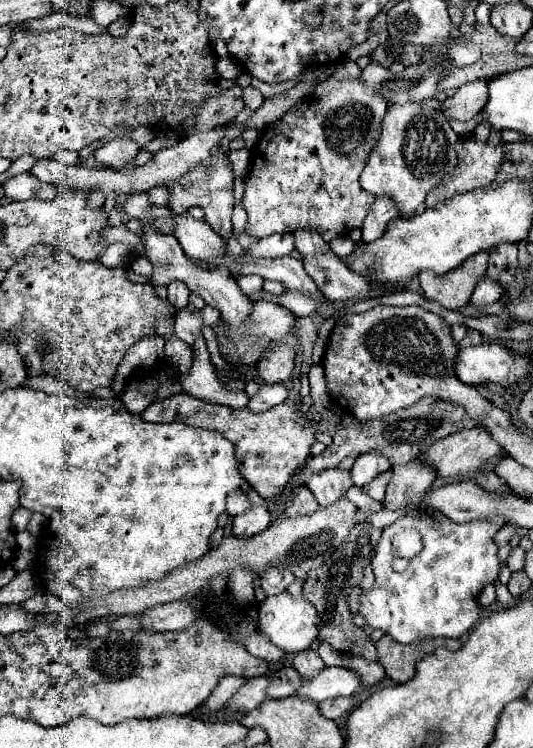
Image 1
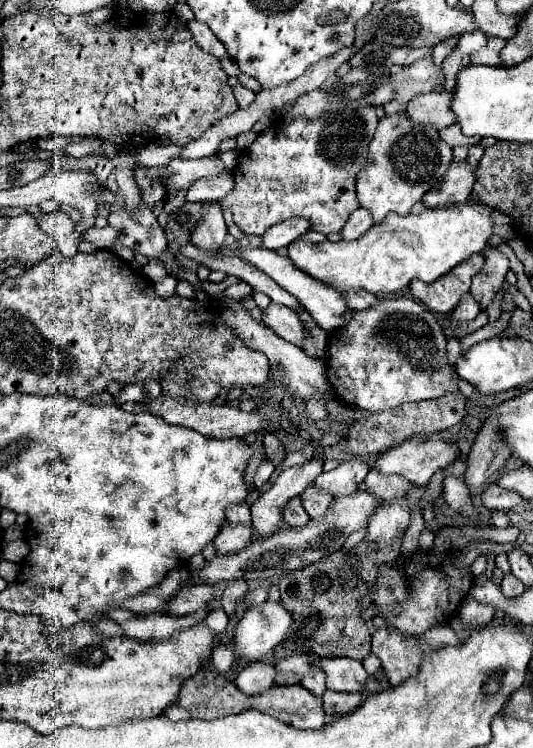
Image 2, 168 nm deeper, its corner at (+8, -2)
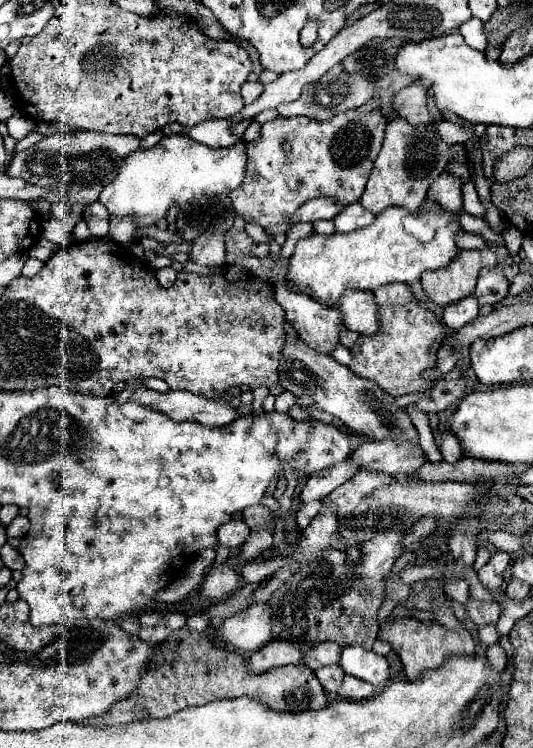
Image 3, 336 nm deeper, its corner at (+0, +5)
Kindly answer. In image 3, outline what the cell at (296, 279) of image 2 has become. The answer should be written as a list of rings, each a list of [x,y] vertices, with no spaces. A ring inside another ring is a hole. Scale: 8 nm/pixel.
[[[345,291],[343,297],[333,305],[343,315],[343,325],[351,331],[373,335],[375,329],[379,329],[377,323],[377,305],[373,301],[371,291]]]

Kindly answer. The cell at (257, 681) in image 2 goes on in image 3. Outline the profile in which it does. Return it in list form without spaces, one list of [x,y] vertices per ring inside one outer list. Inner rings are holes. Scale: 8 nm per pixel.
[[[271,641],[267,647],[255,651],[249,657],[249,671],[251,673],[267,673],[277,667],[285,665],[297,665],[301,663],[301,651],[287,641]]]

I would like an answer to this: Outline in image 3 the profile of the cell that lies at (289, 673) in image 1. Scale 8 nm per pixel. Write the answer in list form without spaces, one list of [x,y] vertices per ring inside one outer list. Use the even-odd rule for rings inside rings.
[[[317,643],[303,655],[303,663],[313,671],[327,665],[337,665],[341,655],[341,647],[337,643]]]

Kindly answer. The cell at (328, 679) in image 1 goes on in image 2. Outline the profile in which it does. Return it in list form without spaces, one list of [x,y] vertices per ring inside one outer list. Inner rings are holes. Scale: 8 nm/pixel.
[[[323,658],[323,672],[327,674],[327,688],[337,692],[357,692],[369,678],[355,658]]]

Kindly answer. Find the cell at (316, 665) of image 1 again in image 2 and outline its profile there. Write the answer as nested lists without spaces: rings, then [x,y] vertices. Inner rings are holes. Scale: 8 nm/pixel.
[[[313,668],[313,670],[309,670],[309,672],[303,676],[301,684],[303,684],[307,690],[311,690],[315,696],[323,696],[323,692],[327,690],[325,674],[323,674],[321,668]]]

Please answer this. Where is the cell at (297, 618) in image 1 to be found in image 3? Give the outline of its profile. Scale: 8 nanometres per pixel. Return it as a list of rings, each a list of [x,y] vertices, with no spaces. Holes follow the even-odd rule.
[[[255,603],[245,611],[235,613],[223,621],[219,635],[225,643],[239,651],[259,651],[273,641],[271,607],[265,603]]]

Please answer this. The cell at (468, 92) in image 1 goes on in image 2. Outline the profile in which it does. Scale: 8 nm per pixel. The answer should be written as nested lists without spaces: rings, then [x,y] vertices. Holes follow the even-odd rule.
[[[447,90],[419,94],[413,100],[409,100],[407,118],[411,118],[411,122],[415,122],[417,126],[431,126],[435,130],[451,126],[455,122],[451,98],[453,94]]]

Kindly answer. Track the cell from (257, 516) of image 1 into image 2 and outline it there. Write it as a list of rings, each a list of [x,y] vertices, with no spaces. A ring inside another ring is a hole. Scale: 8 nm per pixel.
[[[225,524],[219,534],[215,536],[213,544],[219,554],[231,554],[243,550],[251,540],[251,526],[245,524]]]

